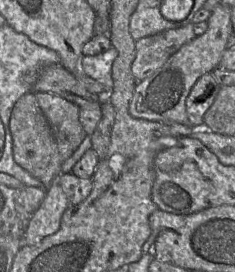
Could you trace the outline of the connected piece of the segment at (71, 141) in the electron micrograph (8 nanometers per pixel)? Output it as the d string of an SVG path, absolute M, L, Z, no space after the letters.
M37 92L36 98L47 118L62 161L67 160L88 136L80 120L80 107L49 92Z

